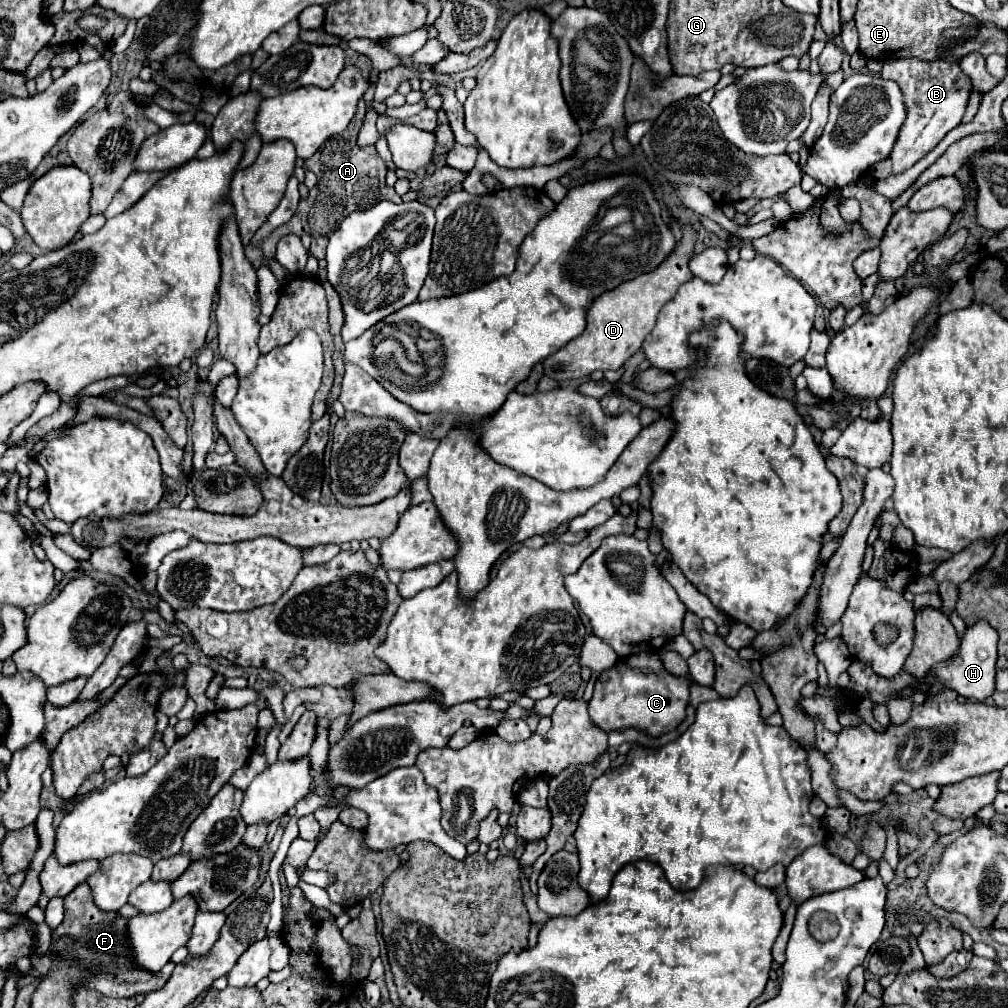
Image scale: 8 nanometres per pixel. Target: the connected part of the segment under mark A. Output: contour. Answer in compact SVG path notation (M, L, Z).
M365 101L357 103L355 113L357 115L351 119L351 123L345 131L327 139L323 143L323 147L319 147L319 151L305 161L305 167L317 175L317 185L309 191L309 197L305 201L299 201L297 213L287 223L277 227L273 233L269 233L261 241L259 249L255 249L253 245L245 247L245 255L255 267L259 267L259 257L273 257L279 239L289 235L289 233L293 233L293 235L307 233L311 237L309 253L321 261L325 257L325 245L327 245L331 231L335 231L335 227L339 227L339 223L349 213L363 211L367 207L373 207L379 201L401 203L401 197L395 193L395 189L387 187L387 183L385 183L387 167L381 161L381 157L377 155L375 147L359 147L357 145L357 133L361 129L363 119L365 119Z

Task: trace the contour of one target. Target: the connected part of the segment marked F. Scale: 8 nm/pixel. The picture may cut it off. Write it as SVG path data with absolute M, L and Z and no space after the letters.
M81 883L75 887L69 895L63 899L65 903L65 919L63 923L53 931L53 937L61 937L65 933L75 937L75 957L79 963L87 969L89 977L85 987L95 989L107 997L123 999L123 997L135 997L139 993L151 993L161 989L167 983L167 977L171 975L173 967L167 967L167 973L159 975L147 975L147 971L139 971L137 967L131 965L129 961L129 951L127 951L127 933L125 933L125 923L127 919L117 917L117 913L105 913L99 911L91 899L91 891L87 891L87 885Z

